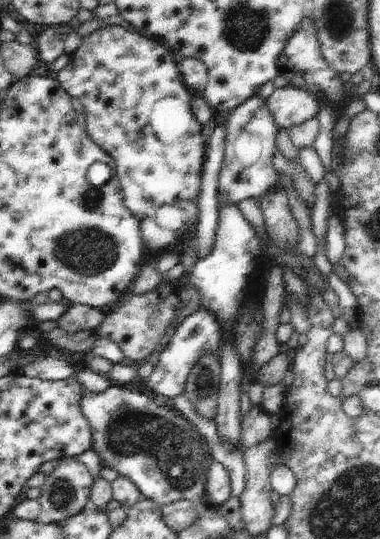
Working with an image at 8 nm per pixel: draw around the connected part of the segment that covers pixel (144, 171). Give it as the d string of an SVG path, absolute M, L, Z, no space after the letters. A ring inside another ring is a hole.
M107 26L87 34L69 56L69 62L53 74L53 78L71 98L77 98L83 104L87 116L85 132L115 160L115 176L123 190L123 206L127 206L139 222L145 250L155 254L155 250L163 252L169 250L169 246L179 244L189 230L197 228L197 198L201 192L205 146L201 136L203 126L195 122L195 116L189 110L189 102L195 94L183 84L177 58L173 58L163 42L147 34L129 32L121 26Z

